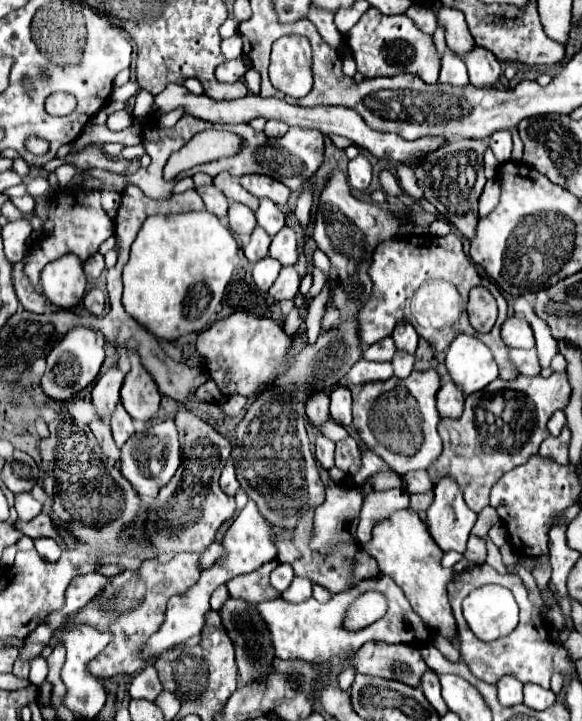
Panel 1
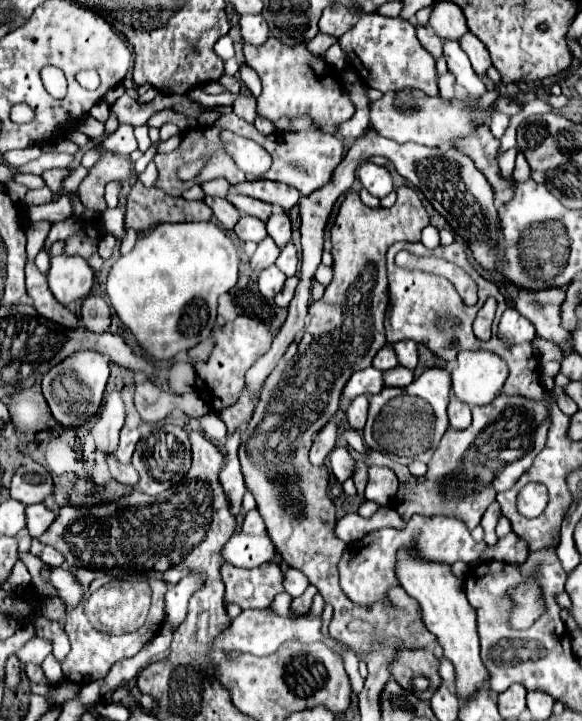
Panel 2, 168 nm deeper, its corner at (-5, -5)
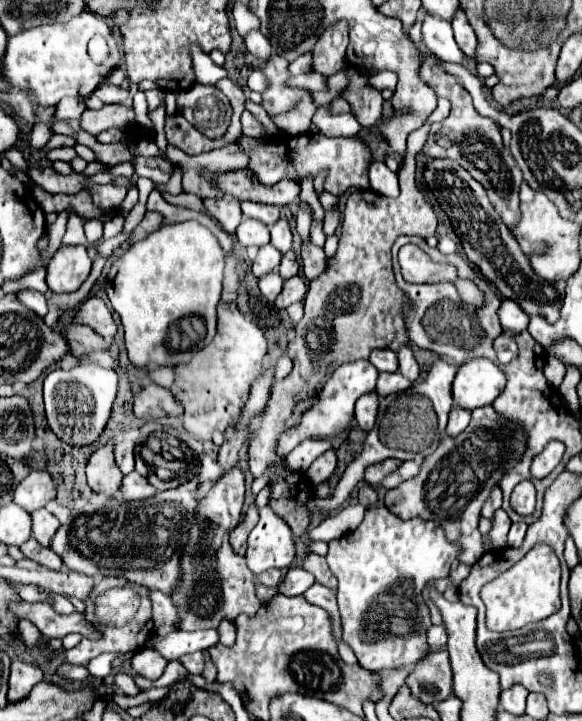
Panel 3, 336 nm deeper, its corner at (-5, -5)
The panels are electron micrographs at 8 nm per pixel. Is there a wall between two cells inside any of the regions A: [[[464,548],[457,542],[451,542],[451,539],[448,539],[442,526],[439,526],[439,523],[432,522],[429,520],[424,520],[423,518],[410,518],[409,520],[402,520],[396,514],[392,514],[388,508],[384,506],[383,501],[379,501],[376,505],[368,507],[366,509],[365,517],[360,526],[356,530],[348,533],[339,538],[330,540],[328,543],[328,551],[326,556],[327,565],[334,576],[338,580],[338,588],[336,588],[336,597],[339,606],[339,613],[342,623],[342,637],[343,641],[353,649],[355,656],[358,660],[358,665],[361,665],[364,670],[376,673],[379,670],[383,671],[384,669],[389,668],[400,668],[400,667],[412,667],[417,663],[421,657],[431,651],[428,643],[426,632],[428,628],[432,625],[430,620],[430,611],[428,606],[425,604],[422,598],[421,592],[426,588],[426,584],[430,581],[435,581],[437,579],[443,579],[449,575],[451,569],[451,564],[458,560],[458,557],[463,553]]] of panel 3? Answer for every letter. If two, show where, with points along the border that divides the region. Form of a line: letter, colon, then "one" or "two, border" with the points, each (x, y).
A: one

